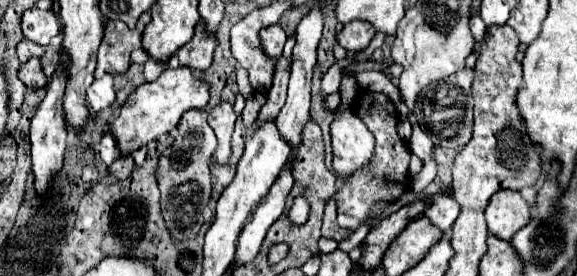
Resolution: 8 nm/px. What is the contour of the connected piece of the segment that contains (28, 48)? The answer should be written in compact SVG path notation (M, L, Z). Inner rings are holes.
M24 38L24 40L18 44L16 52L18 52L18 58L20 58L20 62L26 62L26 60L28 60L28 58L32 58L32 56L38 56L38 58L40 58L40 56L44 54L44 48Z

